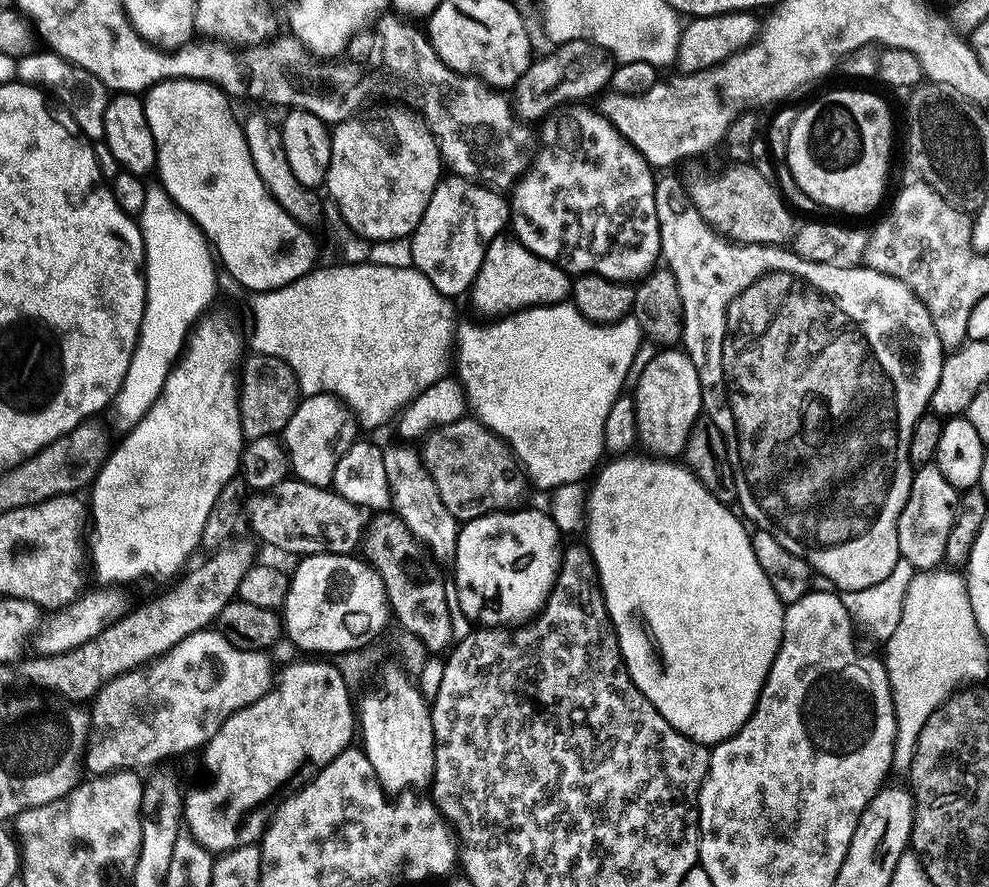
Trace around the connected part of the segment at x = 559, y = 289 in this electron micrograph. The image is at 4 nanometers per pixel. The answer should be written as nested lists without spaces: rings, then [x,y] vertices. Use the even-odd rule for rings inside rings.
[[[501,234],[495,236],[484,251],[482,266],[472,283],[470,297],[473,306],[490,316],[488,318],[500,318],[525,308],[563,304],[569,299],[571,290],[572,280],[563,268],[543,260],[511,235]]]

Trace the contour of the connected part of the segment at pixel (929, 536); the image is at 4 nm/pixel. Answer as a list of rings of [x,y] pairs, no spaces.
[[[935,463],[921,464],[912,473],[910,494],[898,518],[898,550],[900,559],[910,562],[913,570],[936,570],[945,563],[946,538],[956,521],[961,493],[946,482],[944,471]]]

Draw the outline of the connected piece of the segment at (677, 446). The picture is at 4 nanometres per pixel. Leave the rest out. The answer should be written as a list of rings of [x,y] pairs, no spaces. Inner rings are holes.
[[[687,351],[657,352],[636,380],[636,438],[645,453],[656,458],[676,458],[683,453],[689,430],[702,414],[700,370]]]

